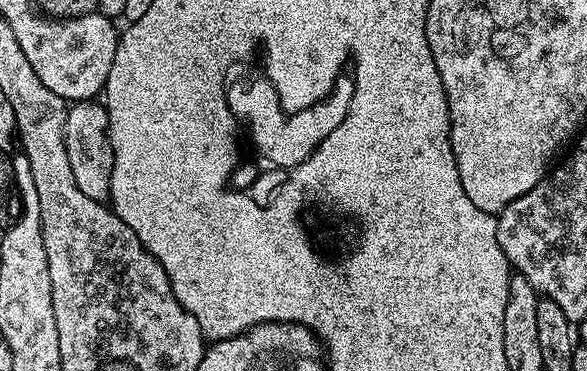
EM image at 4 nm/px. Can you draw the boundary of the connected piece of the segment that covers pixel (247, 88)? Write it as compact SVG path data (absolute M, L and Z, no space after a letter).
M342 73L324 98L309 102L301 111L287 115L280 104L280 95L270 80L234 79L226 87L228 107L232 115L243 124L246 131L248 126L252 141L262 154L267 154L272 162L286 167L296 166L302 160L308 159L318 145L322 145L322 141L326 141L326 137L330 137L330 133L338 129L338 125L342 125L356 92L355 78L351 74Z

